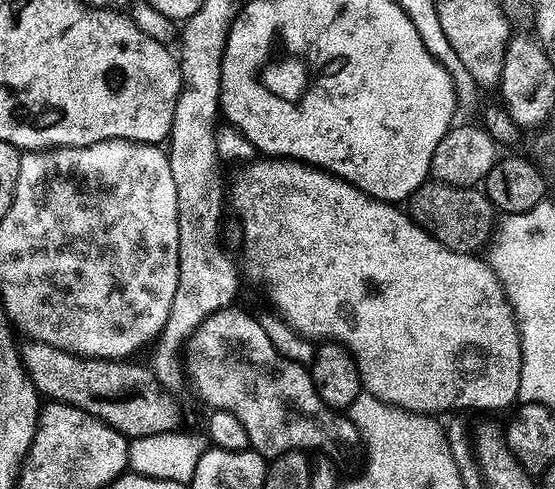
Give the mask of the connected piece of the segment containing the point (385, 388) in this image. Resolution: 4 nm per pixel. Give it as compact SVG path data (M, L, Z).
M260 157L257 163L242 168L232 183L232 207L240 218L240 231L244 234L243 278L257 283L264 290L265 297L276 306L277 313L298 334L315 341L338 343L346 348L356 358L360 381L367 394L395 407L433 417L452 406L473 407L476 411L500 411L503 407L511 408L519 400L518 385L522 377L520 330L498 277L483 258L466 251L446 249L446 245L434 241L434 237L426 234L399 206L370 197L337 175L330 175L319 167L310 167L299 159Z

